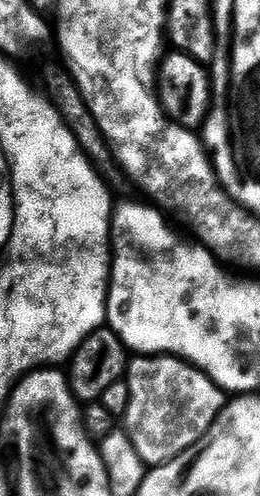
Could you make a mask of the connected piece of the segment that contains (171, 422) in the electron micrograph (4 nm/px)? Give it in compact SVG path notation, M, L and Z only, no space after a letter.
M143 354L132 357L128 363L125 379L130 388L129 410L123 417L123 422L127 424L125 432L138 456L149 466L166 464L187 448L198 445L227 404L226 393L204 372L178 357L166 354Z

